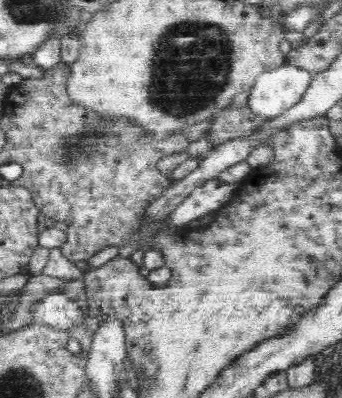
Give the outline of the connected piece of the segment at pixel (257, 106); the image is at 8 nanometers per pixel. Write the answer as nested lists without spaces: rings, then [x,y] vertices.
[[[288,63],[264,71],[250,89],[247,106],[264,119],[278,117],[303,99],[313,81],[311,71]]]

